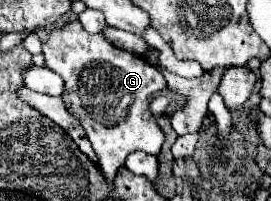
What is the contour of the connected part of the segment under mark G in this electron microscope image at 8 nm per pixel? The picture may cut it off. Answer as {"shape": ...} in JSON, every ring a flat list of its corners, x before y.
{"shape":[[78,19,66,21,48,31,44,57,46,67,64,79,66,89,62,99,66,103,66,109,84,127,98,155,100,171,108,183,112,183,128,153,160,153,164,133,150,111,150,97,160,89,166,89,166,79,154,65,136,53,114,47,102,33,88,33]]}

